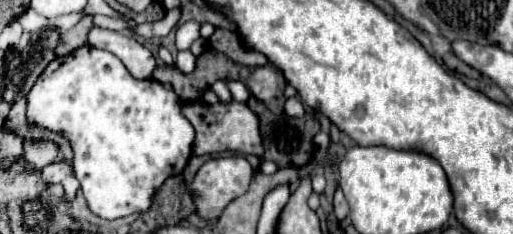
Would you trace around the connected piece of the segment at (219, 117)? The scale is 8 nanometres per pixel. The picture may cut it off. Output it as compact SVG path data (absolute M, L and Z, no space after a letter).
M193 101L183 105L183 115L191 121L191 125L197 131L195 139L195 155L205 153L223 153L223 151L239 151L249 155L263 155L263 139L259 133L259 119L257 115L245 105L245 103L215 103L215 105L203 105L203 101Z

